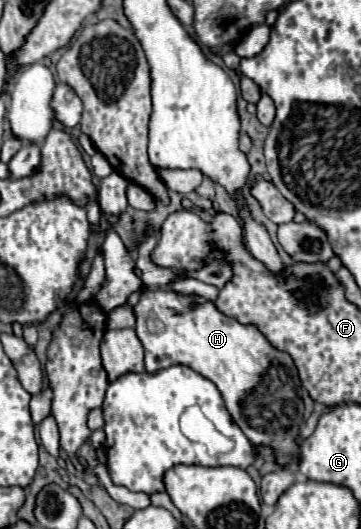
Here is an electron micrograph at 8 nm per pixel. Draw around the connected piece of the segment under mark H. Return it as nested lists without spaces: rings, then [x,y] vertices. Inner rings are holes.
[[[121,239],[103,241],[101,249],[105,255],[105,283],[95,295],[95,301],[109,313],[125,305],[131,293],[141,293],[139,303],[133,305],[133,313],[137,319],[137,337],[145,347],[145,369],[159,371],[179,363],[213,381],[227,411],[249,441],[253,445],[271,445],[281,463],[291,463],[291,451],[297,447],[297,433],[305,411],[301,401],[303,387],[291,357],[277,351],[255,325],[243,325],[223,315],[209,299],[195,293],[177,293],[167,287],[147,287],[135,273],[135,261]]]

